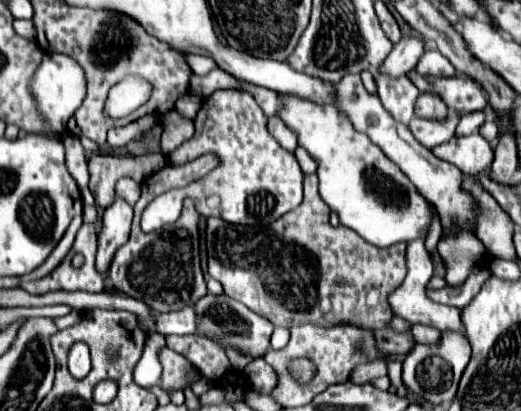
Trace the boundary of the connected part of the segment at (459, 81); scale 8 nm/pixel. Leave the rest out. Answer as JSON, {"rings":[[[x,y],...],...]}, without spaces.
{"rings":[[[412,69],[408,71],[408,77],[420,91],[438,93],[450,109],[458,109],[460,113],[478,111],[488,105],[484,89],[468,75],[460,73],[454,77],[426,77]]]}

